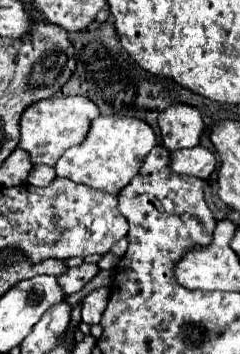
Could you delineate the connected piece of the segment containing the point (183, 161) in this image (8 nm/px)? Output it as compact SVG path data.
M198 145L192 149L172 151L172 169L178 175L192 175L198 179L208 179L216 169L216 157L206 147Z

